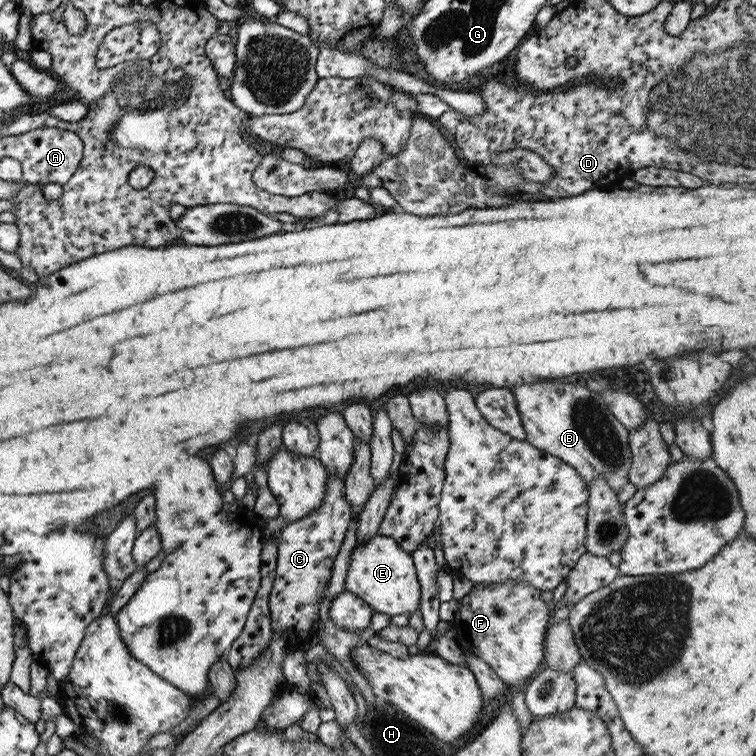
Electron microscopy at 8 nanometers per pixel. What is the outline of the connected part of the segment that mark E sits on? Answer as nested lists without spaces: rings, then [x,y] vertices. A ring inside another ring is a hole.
[[[379,534],[353,548],[349,556],[344,586],[356,594],[373,612],[392,617],[408,614],[420,605],[420,584],[412,563],[412,556],[397,546],[393,538]]]

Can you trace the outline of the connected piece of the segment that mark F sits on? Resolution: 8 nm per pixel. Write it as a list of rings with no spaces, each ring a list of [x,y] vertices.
[[[499,581],[498,583],[470,585],[458,600],[459,608],[451,622],[454,640],[462,652],[471,652],[479,660],[485,661],[495,674],[509,686],[521,686],[531,674],[539,670],[543,662],[544,638],[551,622],[551,606],[541,599],[542,590],[523,581]]]

